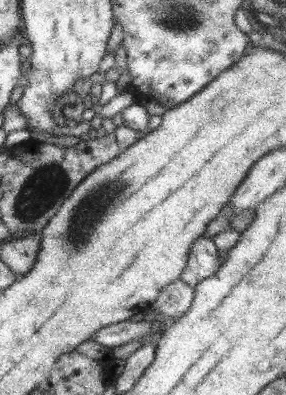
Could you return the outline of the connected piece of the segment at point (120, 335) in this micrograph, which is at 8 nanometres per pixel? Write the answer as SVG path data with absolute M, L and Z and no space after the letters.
M125 320L107 327L98 329L91 339L105 347L117 347L127 342L142 339L148 336L152 324L146 321L133 322Z

